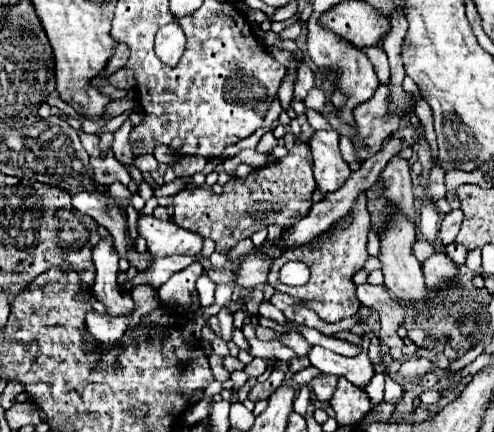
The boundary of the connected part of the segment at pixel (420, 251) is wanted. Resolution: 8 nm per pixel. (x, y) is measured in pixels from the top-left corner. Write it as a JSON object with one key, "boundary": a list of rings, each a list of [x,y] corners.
{"boundary":[[[417,240],[413,245],[412,252],[420,262],[424,262],[432,256],[432,245],[426,240]]]}

